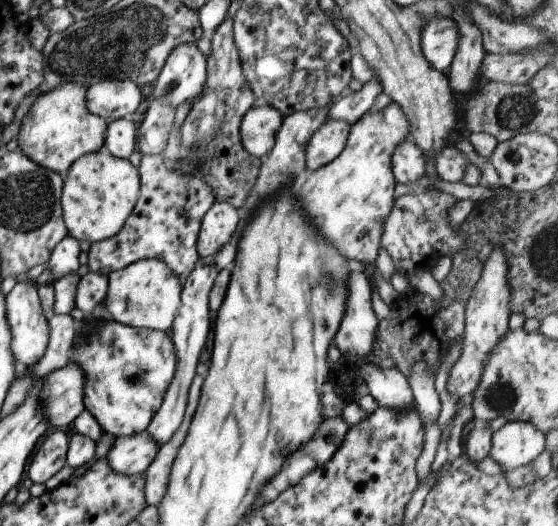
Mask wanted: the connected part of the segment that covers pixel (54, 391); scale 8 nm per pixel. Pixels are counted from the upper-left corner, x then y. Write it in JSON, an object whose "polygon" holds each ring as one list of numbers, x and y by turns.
{"polygon":[[73,361,64,368,52,371,43,380,42,400,50,426,71,430,77,416,85,409,85,372]]}

